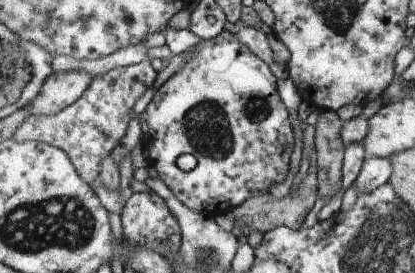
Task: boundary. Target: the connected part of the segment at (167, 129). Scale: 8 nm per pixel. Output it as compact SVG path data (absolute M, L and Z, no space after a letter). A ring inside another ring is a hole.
M225 29L214 39L203 40L198 49L192 49L191 59L156 91L146 110L139 114L138 123L142 130L140 141L148 152L148 162L159 177L184 205L208 218L216 218L241 206L248 198L269 193L252 191L252 183L244 179L242 169L246 169L246 163L250 167L256 131L262 133L264 127L290 125L290 117L284 101L280 99L278 79L268 67L269 63L257 56L230 30ZM182 153L191 153L196 157L197 165L193 170L184 172L176 166L176 159Z

